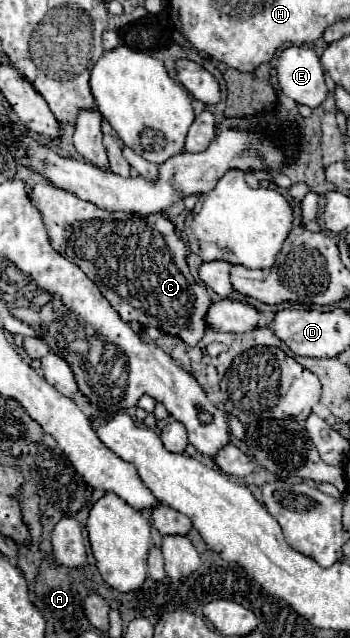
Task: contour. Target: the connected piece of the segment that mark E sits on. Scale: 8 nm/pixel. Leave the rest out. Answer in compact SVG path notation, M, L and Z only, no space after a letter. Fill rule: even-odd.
M289 46L277 58L281 90L299 104L319 106L327 98L323 66L313 48Z

